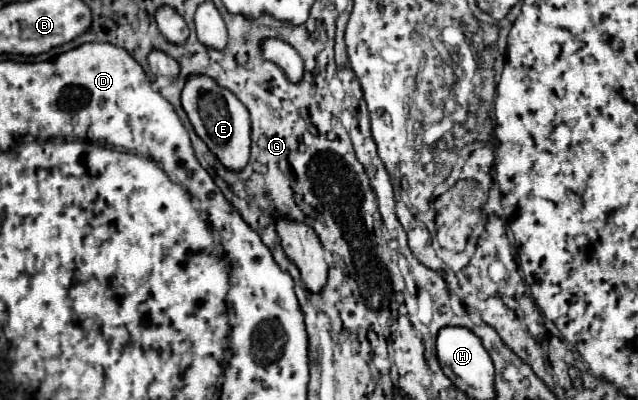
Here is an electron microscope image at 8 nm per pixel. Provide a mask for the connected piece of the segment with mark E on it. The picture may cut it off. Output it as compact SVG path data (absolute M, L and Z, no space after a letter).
M203 75L189 77L181 93L181 101L195 133L205 141L221 165L229 171L241 171L249 161L251 147L251 119L245 105L229 89L219 87L213 79Z

